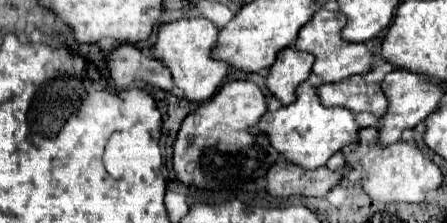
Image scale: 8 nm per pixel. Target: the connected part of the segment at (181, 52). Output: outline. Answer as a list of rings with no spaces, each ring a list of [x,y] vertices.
[[[180,19],[172,23],[162,23],[158,27],[158,39],[152,47],[152,57],[162,61],[170,69],[174,85],[182,91],[182,97],[186,101],[202,103],[210,99],[228,73],[228,65],[224,61],[208,57],[210,49],[216,45],[216,37],[218,27],[208,19]]]

